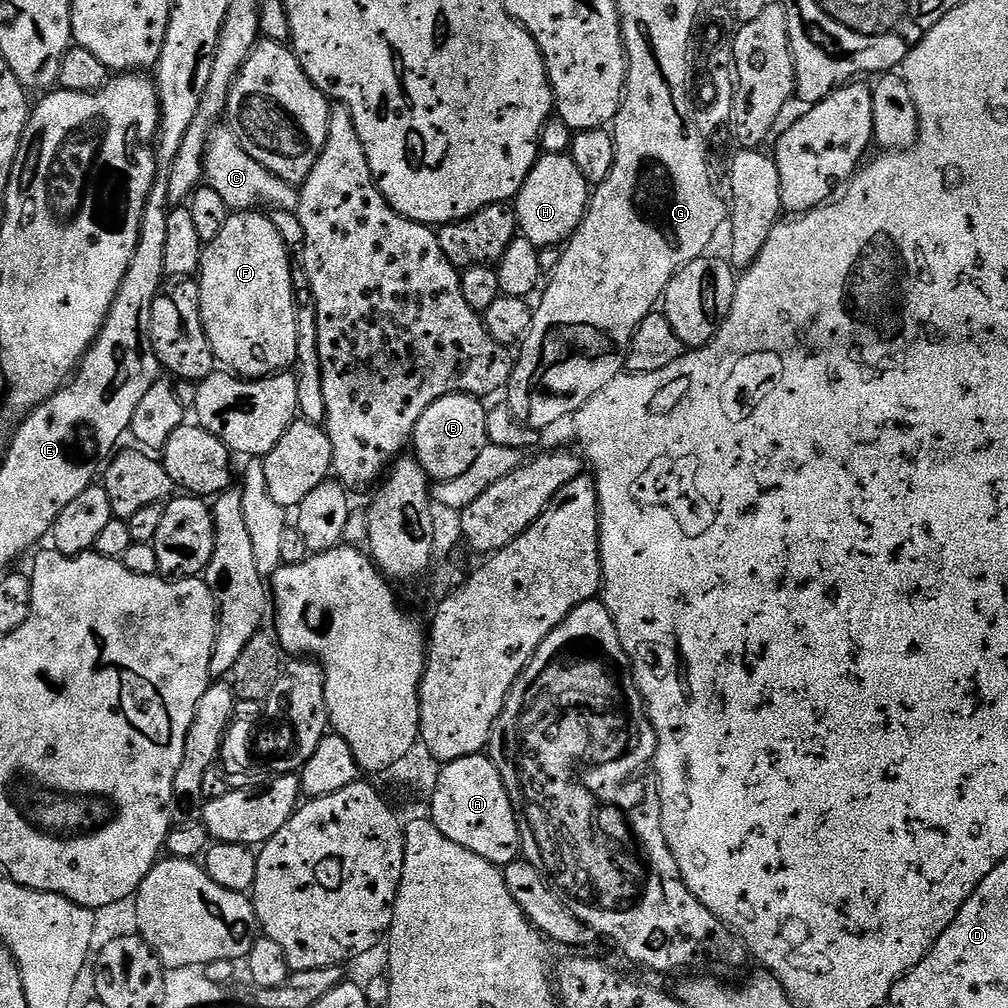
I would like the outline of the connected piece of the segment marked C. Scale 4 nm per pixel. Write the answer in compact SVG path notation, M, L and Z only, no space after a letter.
M213 131L204 155L204 180L207 187L215 190L232 212L247 212L264 206L260 204L269 204L269 209L295 213L296 207L300 204L297 185L287 184L282 178L266 170L266 166L254 162L254 158L250 158L250 154L242 150L235 132L220 131Z

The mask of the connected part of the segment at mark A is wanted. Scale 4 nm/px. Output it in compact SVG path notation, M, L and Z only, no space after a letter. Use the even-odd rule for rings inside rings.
M487 755L467 756L447 761L441 767L437 786L430 793L430 819L450 842L486 858L497 866L508 865L521 855L520 827L512 809L500 771Z

